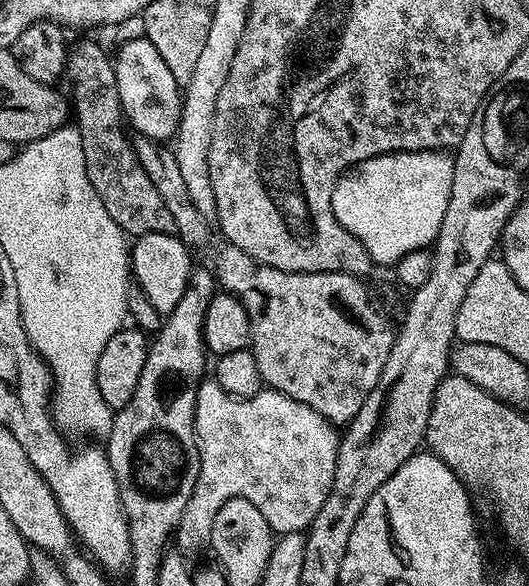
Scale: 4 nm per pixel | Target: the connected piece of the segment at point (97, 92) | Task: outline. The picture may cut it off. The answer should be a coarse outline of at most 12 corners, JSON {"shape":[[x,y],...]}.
{"shape":[[73,45],[84,174],[130,238],[173,233],[131,137],[113,59]]}

